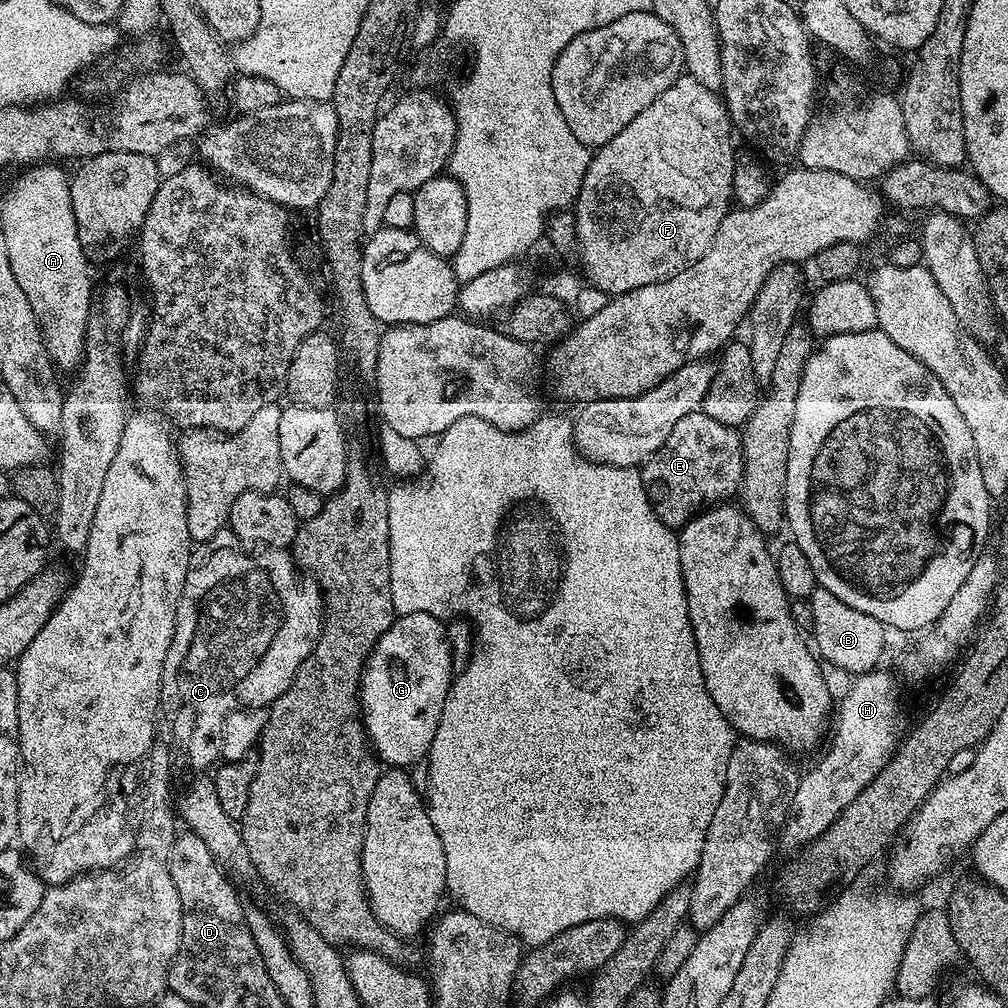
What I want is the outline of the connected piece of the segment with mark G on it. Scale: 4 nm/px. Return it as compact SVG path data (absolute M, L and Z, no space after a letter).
M405 612L397 615L390 630L386 630L372 648L368 661L364 664L364 672L360 676L358 699L363 712L364 730L368 734L371 747L385 765L408 766L404 764L416 764L419 760L421 763L427 757L454 679L451 654L445 621L425 612Z

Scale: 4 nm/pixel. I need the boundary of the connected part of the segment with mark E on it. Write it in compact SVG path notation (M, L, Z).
M703 410L694 414L686 414L686 418L680 419L678 426L674 426L674 430L670 430L670 438L666 438L664 445L649 460L645 460L639 469L652 508L660 516L660 521L673 530L683 528L705 506L716 506L735 497L740 491L743 472L741 433L722 422L714 422Z

